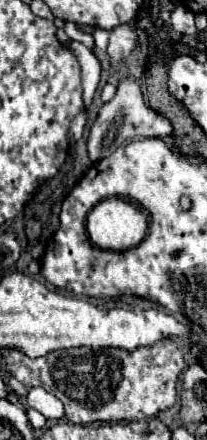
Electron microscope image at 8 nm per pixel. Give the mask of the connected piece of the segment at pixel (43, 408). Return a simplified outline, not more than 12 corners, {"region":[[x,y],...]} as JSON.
{"region":[[42,387],[30,389],[28,407],[48,421],[64,417],[62,403]]}

